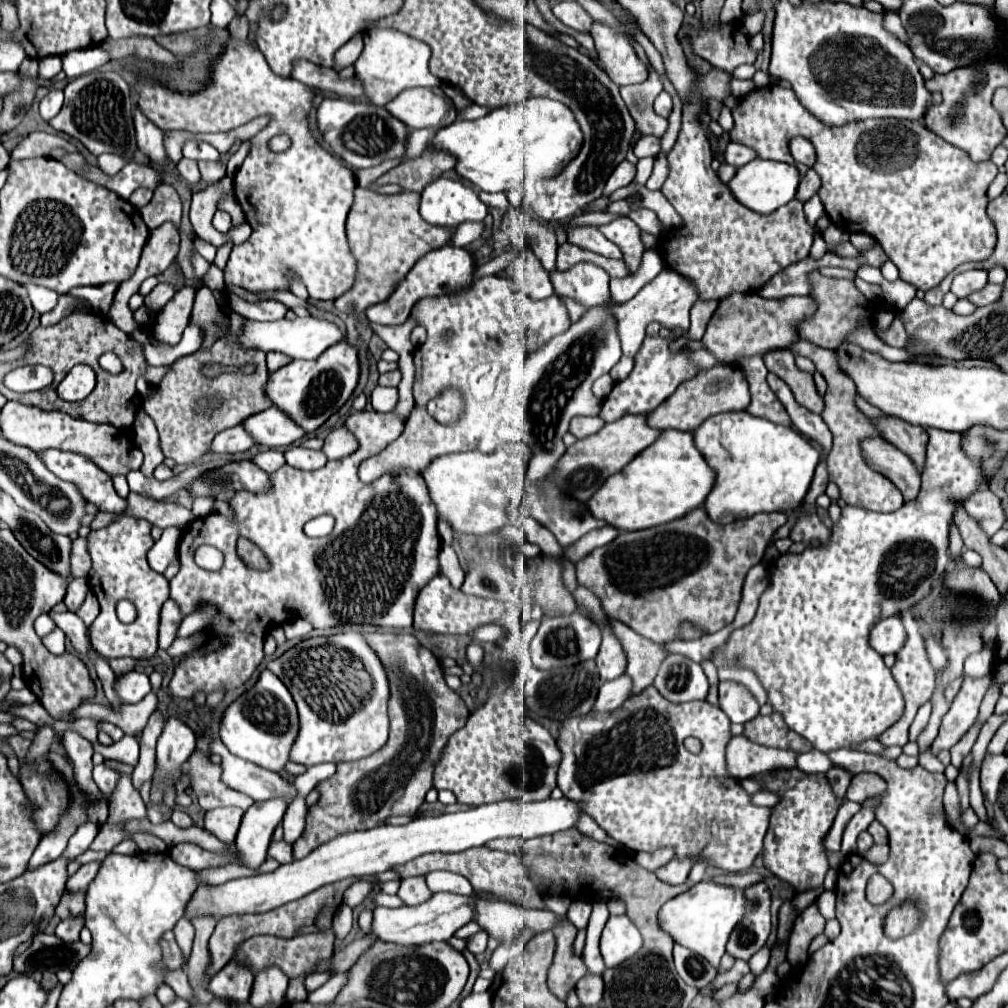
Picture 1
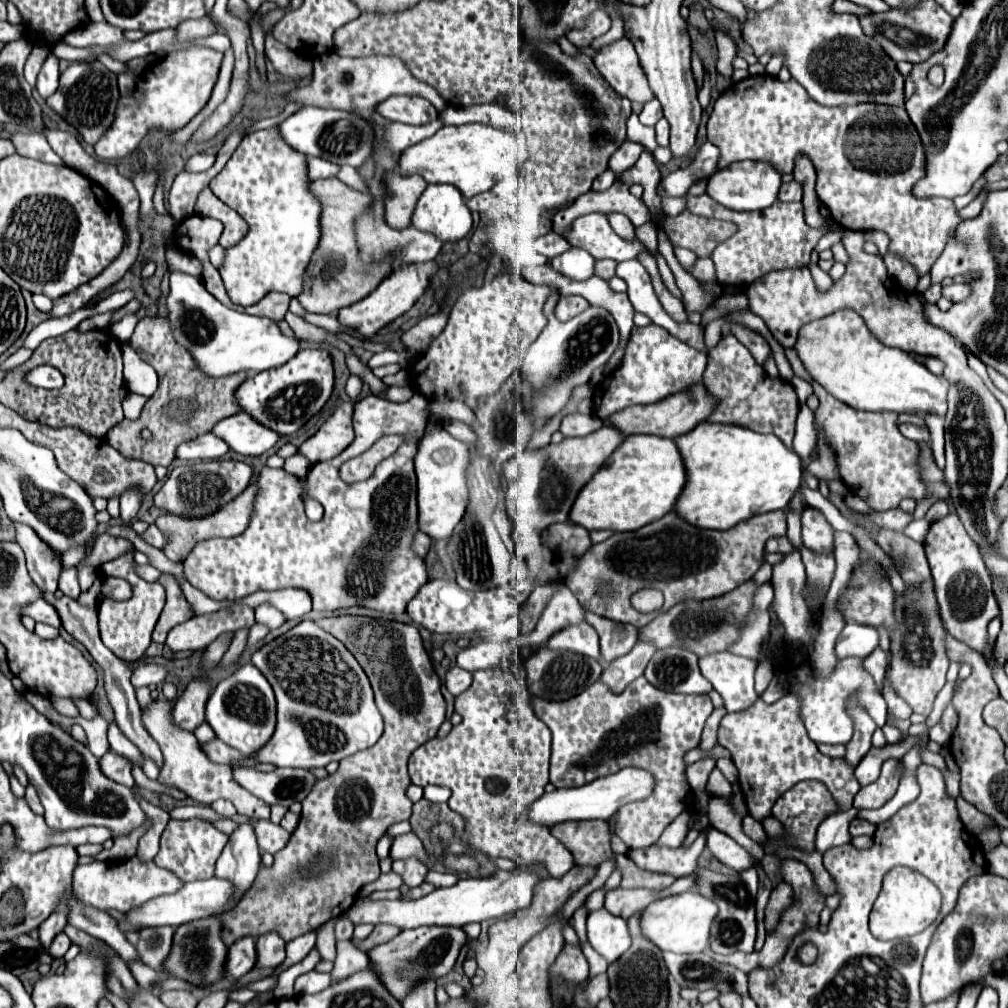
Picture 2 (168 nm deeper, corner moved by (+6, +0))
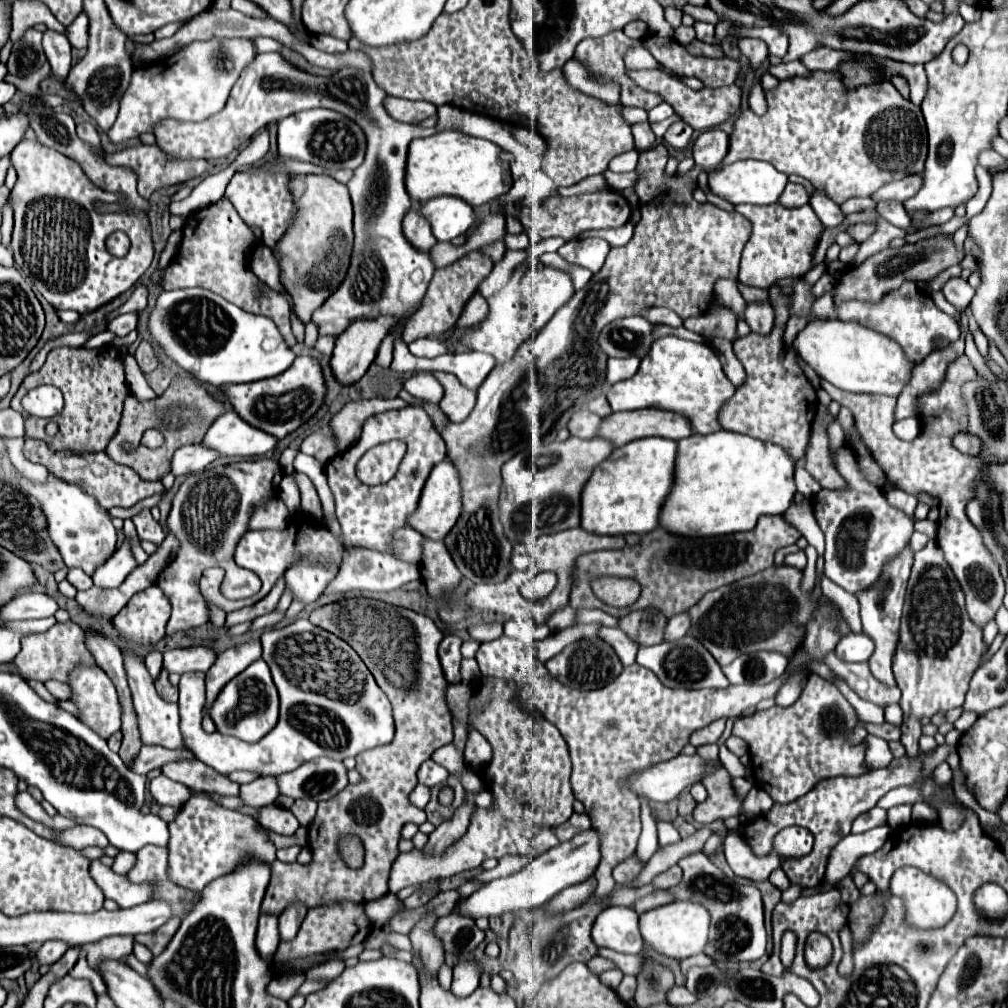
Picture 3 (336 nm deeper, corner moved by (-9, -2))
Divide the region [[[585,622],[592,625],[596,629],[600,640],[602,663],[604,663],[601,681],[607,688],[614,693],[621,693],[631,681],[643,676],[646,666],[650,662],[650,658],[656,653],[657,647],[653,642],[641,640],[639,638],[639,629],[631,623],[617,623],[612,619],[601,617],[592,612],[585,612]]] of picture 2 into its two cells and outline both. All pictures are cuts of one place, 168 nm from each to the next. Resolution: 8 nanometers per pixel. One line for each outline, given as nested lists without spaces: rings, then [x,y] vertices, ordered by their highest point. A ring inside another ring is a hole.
[[[585,612],[585,622],[598,633],[604,665],[626,655],[640,639],[639,629],[631,623],[617,623],[592,612]]]
[[[637,640],[632,650],[623,657],[604,665],[601,681],[614,693],[621,693],[631,681],[643,676],[650,658],[656,653],[657,647],[653,642]]]

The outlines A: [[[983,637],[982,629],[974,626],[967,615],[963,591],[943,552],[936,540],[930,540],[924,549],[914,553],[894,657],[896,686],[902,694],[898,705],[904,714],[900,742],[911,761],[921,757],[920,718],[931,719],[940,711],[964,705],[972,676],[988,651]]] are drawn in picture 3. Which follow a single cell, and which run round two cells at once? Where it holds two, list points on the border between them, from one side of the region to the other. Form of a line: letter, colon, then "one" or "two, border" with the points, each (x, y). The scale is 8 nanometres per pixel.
A: one

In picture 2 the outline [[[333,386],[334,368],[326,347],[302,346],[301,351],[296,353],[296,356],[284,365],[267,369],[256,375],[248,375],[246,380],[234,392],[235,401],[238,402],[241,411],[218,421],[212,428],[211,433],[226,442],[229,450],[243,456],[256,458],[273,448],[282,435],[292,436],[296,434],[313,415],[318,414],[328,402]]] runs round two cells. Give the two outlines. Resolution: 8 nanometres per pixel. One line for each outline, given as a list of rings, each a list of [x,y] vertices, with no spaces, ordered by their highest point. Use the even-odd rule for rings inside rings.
[[[302,346],[301,351],[284,365],[248,375],[236,388],[234,398],[240,409],[254,421],[259,421],[260,425],[276,431],[280,436],[292,436],[319,413],[328,402],[333,386],[334,368],[326,347]]]
[[[242,410],[218,421],[211,433],[226,442],[229,450],[256,458],[269,451],[281,437],[276,431],[260,425]]]

